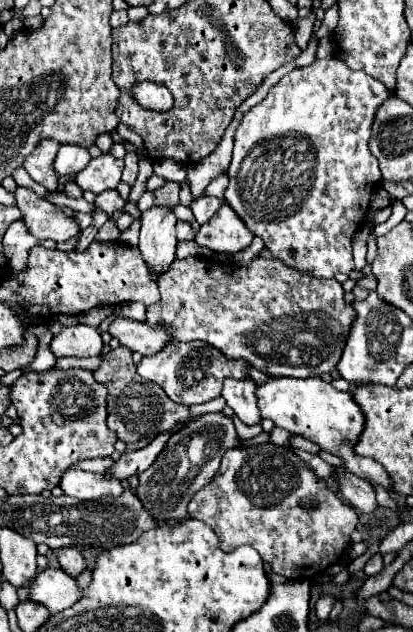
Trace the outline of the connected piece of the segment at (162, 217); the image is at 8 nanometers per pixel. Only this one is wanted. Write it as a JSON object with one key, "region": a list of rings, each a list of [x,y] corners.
{"region":[[[153,206],[141,214],[139,250],[149,270],[165,272],[175,260],[177,216],[167,206]]]}

